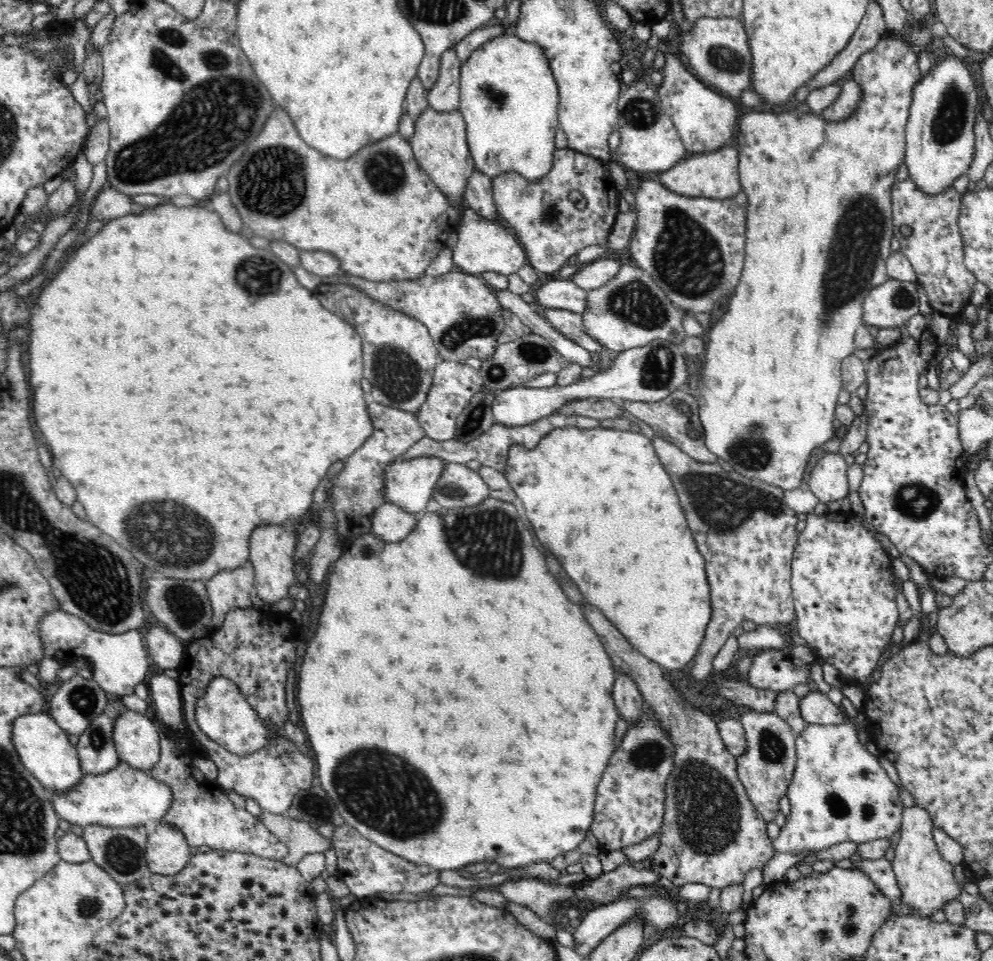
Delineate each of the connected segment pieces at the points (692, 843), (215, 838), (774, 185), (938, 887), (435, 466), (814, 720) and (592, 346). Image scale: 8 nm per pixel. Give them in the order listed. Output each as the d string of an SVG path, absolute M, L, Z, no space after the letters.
M582 604L582 612L592 624L592 628L600 637L605 651L608 653L616 674L630 675L640 695L644 697L645 708L654 711L658 717L660 727L670 735L674 743L674 772L672 778L666 780L666 810L660 832L659 849L649 858L646 865L654 873L667 878L673 883L673 890L682 888L689 883L704 884L710 888L722 891L731 885L742 885L744 877L754 868L762 869L774 856L773 841L766 833L766 822L757 813L751 800L748 798L745 786L737 775L737 757L735 757L724 744L716 722L709 715L696 710L681 696L677 684L668 681L663 674L660 664L646 658L638 652L625 636L598 610L590 604Z
M152 706L151 713L150 718L158 727L160 735L160 760L148 773L154 779L166 783L168 789L172 789L172 804L160 822L166 822L182 831L190 846L246 852L282 861L289 853L288 847L250 812L236 808L216 780L208 780L195 765L195 758L205 756L205 752L194 737L188 731L172 730L163 724Z
M937 18L924 24L915 24L909 21L904 28L904 36L893 36L887 32L878 40L877 46L866 52L852 67L852 80L862 87L862 96L858 108L846 118L846 120L824 120L821 115L815 113L804 113L795 109L785 113L768 112L739 112L738 128L734 139L738 149L738 171L740 171L740 185L747 201L746 210L746 248L744 248L744 268L740 282L736 290L729 298L728 310L713 324L709 331L706 350L704 350L703 363L703 385L698 391L698 405L700 409L700 421L704 427L705 444L710 452L716 457L726 461L734 471L752 480L761 480L766 484L784 490L804 487L802 476L806 474L808 462L812 456L828 442L835 438L835 411L838 397L843 389L842 360L852 355L856 349L854 336L859 326L862 326L864 314L864 298L872 288L884 284L888 280L886 272L886 259L893 251L890 249L890 240L893 237L893 208L892 190L896 180L896 173L900 164L905 158L905 126L908 122L911 109L913 88L921 79L918 69L918 56L925 53L929 42L936 36L943 38L945 46L949 47L955 55L962 58L970 56L968 48L963 47L960 42L954 40L946 30L946 26Z
M918 806L906 807L902 812L900 839L894 848L892 870L897 878L904 903L920 919L929 919L936 911L944 911L947 903L958 900L961 890L955 880L953 865L942 858L932 830L934 823L928 811Z
M419 457L410 461L394 460L384 470L383 499L419 516L426 512L444 467L444 462L436 457Z
M813 691L800 697L800 713L807 723L812 724L844 724L847 717L844 710L836 706L824 693Z
M536 304L532 307L538 314L544 316L550 324L553 324L558 332L561 332L572 342L576 342L578 346L586 348L589 352L600 352L603 349L602 344L598 343L596 339L592 339L592 336L584 331L582 315L570 310L558 310Z

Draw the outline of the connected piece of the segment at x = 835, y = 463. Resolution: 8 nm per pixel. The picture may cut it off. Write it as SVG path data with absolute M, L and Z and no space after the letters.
M827 452L810 470L807 485L822 504L848 497L847 465L839 452Z

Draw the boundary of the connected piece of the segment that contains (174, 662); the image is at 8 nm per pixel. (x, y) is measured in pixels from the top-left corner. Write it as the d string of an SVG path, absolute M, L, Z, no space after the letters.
M158 625L146 628L145 637L151 662L163 670L178 670L183 664L185 650L181 640Z

